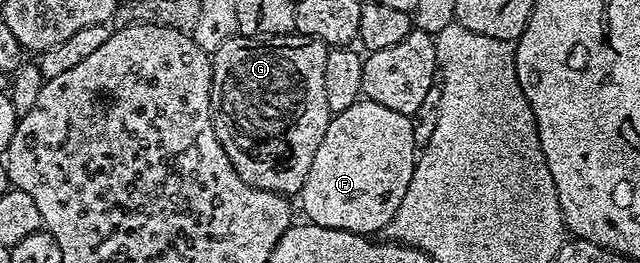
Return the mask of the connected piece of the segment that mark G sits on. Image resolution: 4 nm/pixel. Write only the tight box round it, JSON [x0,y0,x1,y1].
[209,34,331,198]

